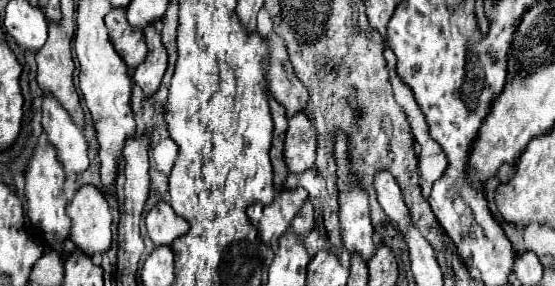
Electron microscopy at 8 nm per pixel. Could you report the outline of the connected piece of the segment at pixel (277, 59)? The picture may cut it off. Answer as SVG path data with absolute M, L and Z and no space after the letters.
M270 33L270 59L268 59L268 89L272 97L286 109L286 117L294 117L294 113L304 111L308 103L308 89L304 83L294 75L294 67L288 59L286 45L282 37Z

